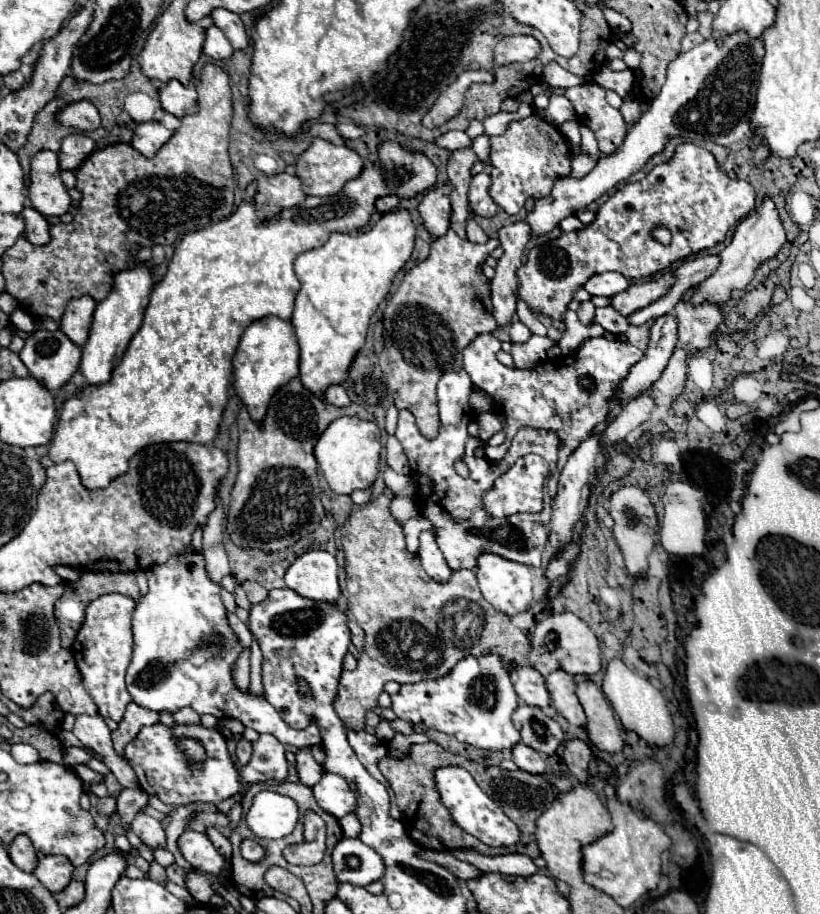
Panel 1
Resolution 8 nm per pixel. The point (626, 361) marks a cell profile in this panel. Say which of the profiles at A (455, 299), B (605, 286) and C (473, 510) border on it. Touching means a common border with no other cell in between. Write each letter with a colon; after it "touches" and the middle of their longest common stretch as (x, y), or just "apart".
A: touches (470, 343)
B: apart
C: touches (545, 429)

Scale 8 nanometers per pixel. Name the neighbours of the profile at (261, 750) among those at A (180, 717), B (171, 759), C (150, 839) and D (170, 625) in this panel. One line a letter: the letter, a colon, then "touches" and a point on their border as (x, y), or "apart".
A: apart
B: touches (239, 777)
C: apart
D: touches (274, 736)

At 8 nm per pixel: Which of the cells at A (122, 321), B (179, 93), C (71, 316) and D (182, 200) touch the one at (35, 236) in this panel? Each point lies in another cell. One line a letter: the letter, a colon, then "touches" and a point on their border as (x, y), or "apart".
A: apart
B: apart
C: apart
D: touches (39, 244)

